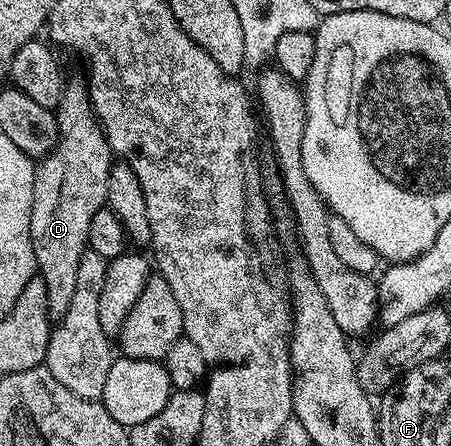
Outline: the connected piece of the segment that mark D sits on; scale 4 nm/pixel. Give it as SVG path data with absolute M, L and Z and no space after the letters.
M70 81L65 87L57 116L57 144L35 166L31 204L31 244L37 261L37 274L47 284L49 317L59 320L71 308L79 260L89 244L89 229L95 212L106 205L107 176L115 155L109 149L101 123L93 113L89 92L84 85Z

